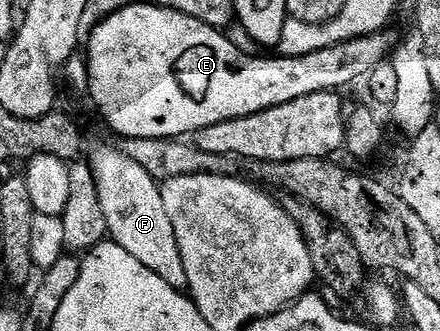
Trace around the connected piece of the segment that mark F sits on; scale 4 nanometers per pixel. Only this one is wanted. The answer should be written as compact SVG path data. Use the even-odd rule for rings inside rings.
M116 144L101 145L87 158L87 164L93 171L93 178L99 191L99 207L103 207L103 219L107 219L108 236L116 245L123 247L123 251L135 255L143 267L155 271L159 279L171 283L171 287L185 291L188 290L187 273L183 271L183 255L179 255L179 243L175 243L175 230L171 228L171 219L167 216L167 207L163 207L161 185L135 159L121 152Z

